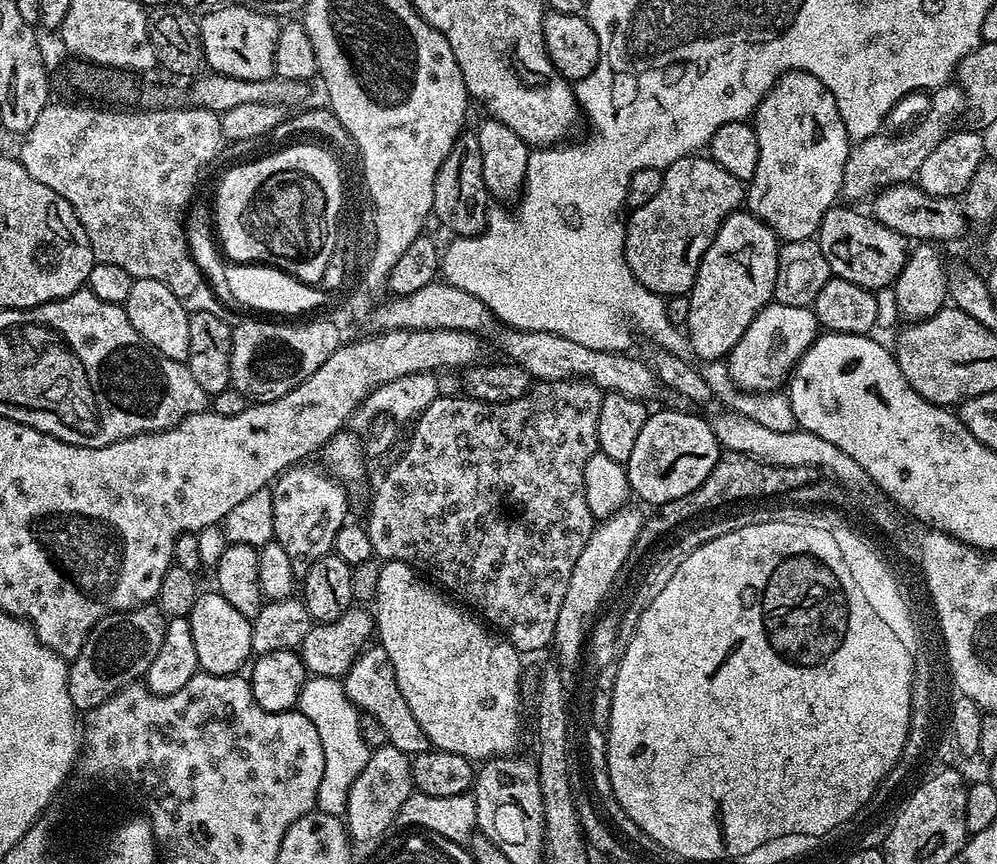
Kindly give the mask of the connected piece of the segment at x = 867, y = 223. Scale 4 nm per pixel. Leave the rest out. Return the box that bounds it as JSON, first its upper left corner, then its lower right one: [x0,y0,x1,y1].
[818,207,910,290]

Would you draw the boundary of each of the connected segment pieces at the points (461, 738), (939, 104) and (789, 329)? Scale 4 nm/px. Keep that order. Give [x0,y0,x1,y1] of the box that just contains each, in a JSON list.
[[374,560,521,762],[842,82,966,201],[726,303,818,392]]

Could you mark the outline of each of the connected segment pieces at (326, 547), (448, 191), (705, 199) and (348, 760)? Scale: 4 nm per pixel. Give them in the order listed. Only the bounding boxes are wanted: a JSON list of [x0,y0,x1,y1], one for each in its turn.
[[271,466,349,562],[433,130,490,237],[624,154,746,298],[298,675,370,817]]

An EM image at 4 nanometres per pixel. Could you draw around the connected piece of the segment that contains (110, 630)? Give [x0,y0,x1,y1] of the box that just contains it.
[68,604,166,714]

